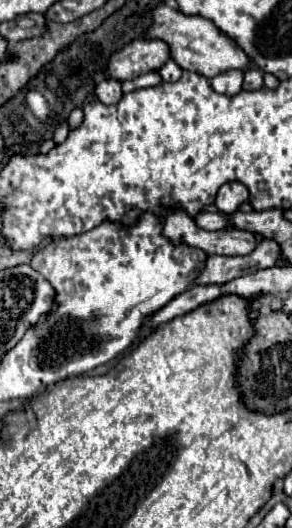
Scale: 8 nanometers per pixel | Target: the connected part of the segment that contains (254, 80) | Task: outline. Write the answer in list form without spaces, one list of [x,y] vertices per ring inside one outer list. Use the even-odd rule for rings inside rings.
[[[249,69],[245,71],[243,77],[243,89],[245,91],[253,91],[253,89],[261,89],[263,87],[263,75],[259,69]]]

